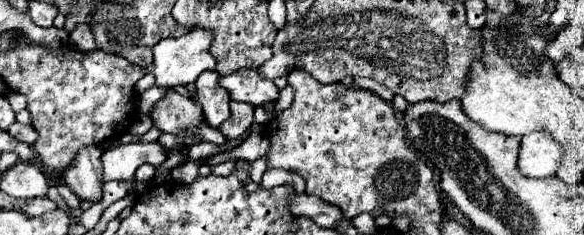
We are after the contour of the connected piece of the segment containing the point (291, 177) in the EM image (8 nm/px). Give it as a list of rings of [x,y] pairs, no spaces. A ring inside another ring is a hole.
[[[268,168],[262,176],[262,186],[264,188],[274,188],[282,184],[292,184],[296,192],[304,192],[304,178],[297,173],[284,170],[282,168]]]

